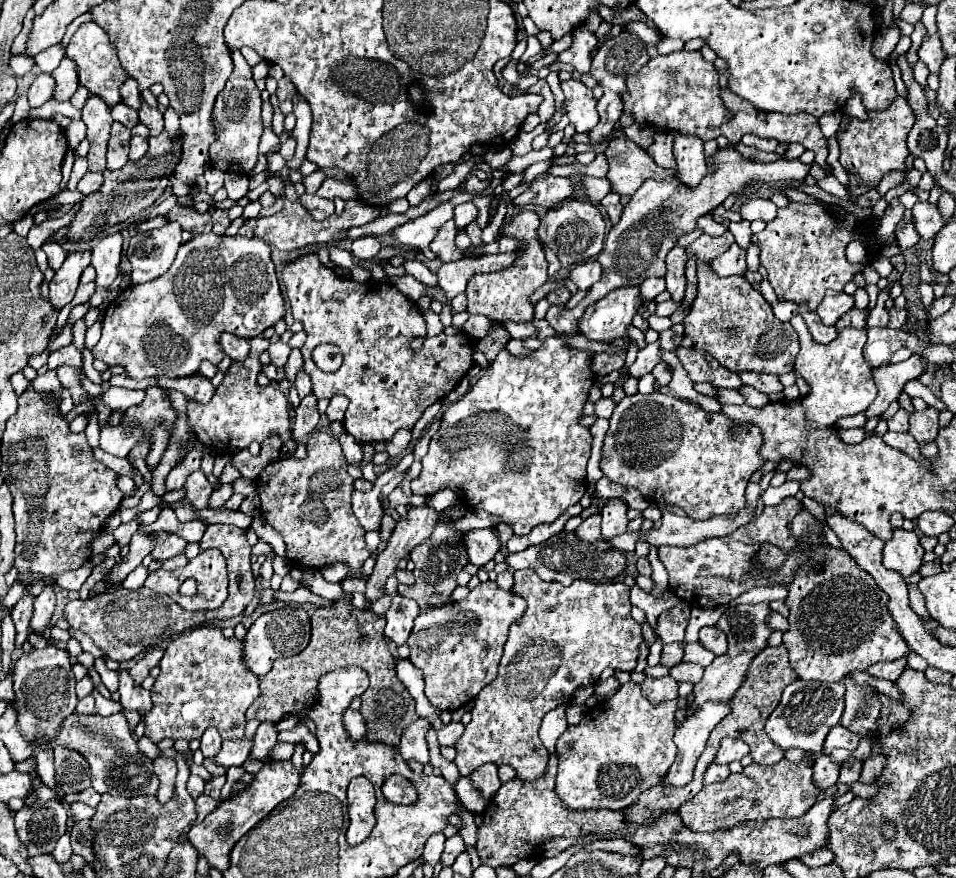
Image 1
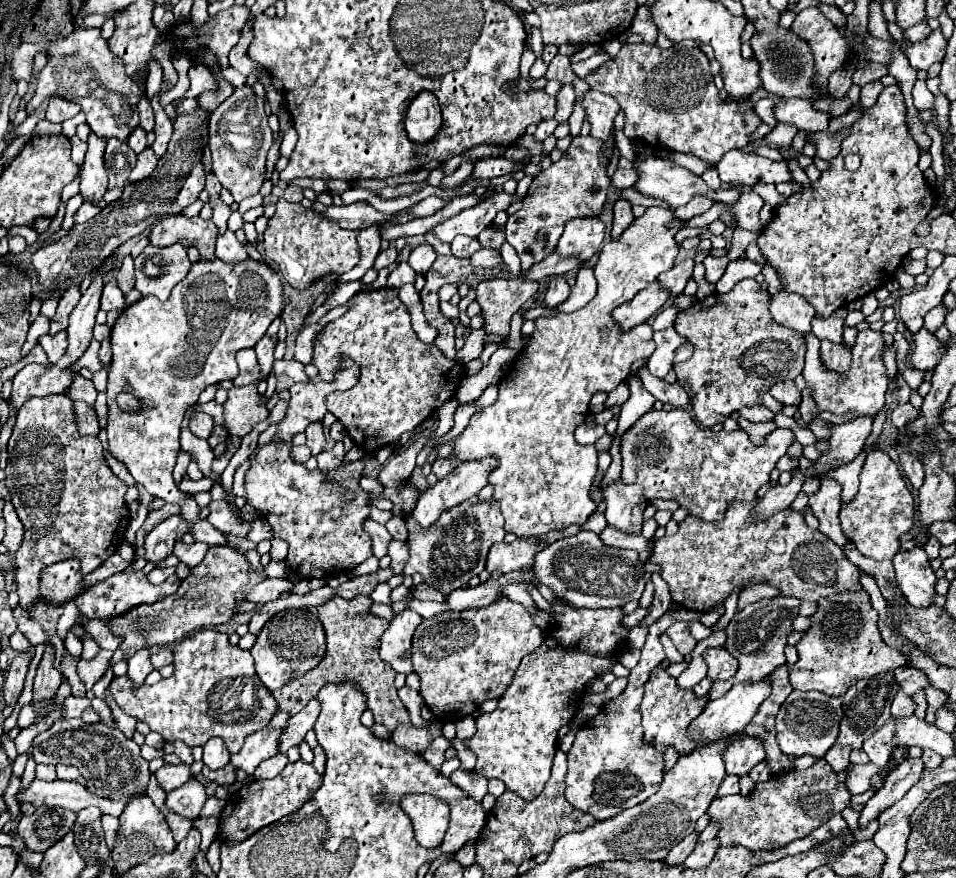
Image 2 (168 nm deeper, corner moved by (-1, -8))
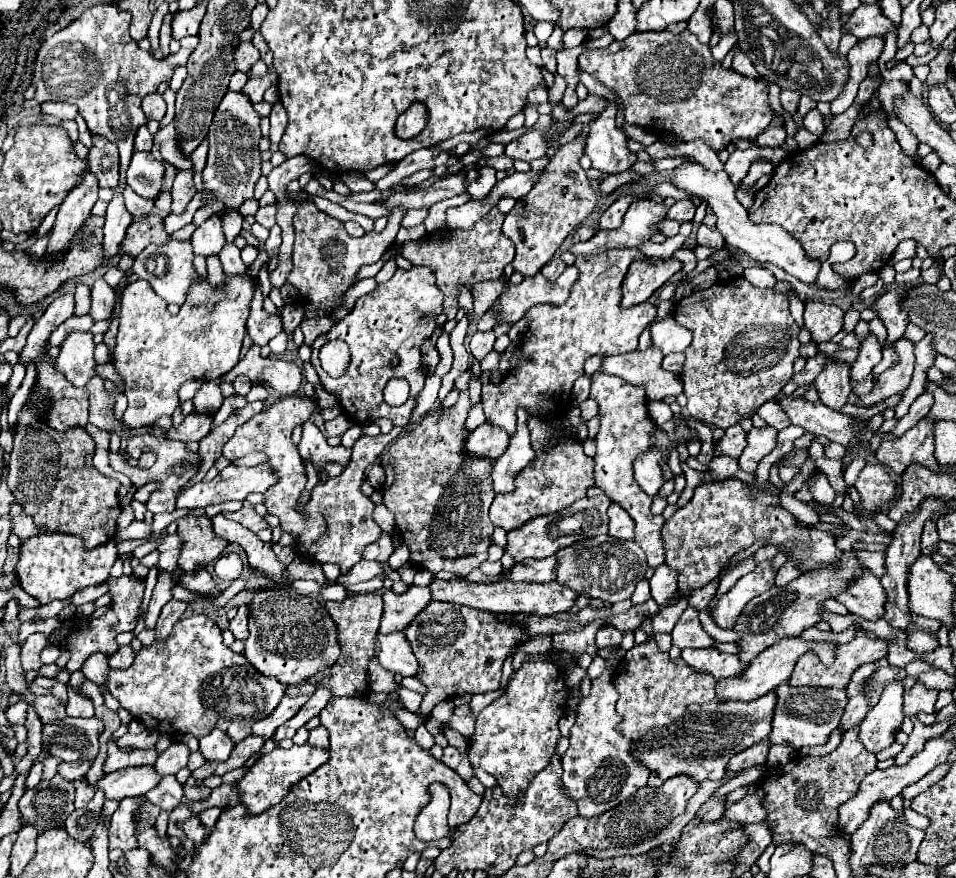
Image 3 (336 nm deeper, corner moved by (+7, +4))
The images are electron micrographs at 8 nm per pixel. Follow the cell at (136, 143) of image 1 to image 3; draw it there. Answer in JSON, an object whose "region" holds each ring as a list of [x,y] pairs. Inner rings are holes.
{"region":[[[135,150],[127,168],[127,184],[139,196],[147,200],[155,200],[155,196],[163,188],[163,174],[165,174],[165,168],[161,160],[157,160],[151,152]]]}

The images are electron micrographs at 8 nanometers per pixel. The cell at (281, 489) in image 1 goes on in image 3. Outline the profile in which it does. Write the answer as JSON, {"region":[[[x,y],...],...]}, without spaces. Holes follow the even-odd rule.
{"region":[[[429,374],[425,380],[423,390],[419,392],[419,398],[415,398],[415,410],[411,414],[411,422],[407,426],[399,428],[393,426],[389,434],[379,434],[375,438],[361,436],[353,444],[353,456],[351,462],[343,468],[343,472],[335,478],[327,478],[325,482],[317,482],[317,486],[311,490],[309,500],[303,504],[299,502],[305,484],[307,474],[303,466],[303,458],[297,452],[297,446],[291,442],[291,432],[297,425],[302,425],[308,420],[313,410],[318,408],[330,408],[338,404],[337,397],[327,392],[321,385],[315,386],[315,398],[293,394],[291,398],[279,398],[279,402],[273,402],[269,408],[263,408],[263,412],[255,414],[249,422],[237,428],[235,436],[223,446],[223,456],[237,460],[251,452],[263,452],[267,454],[267,464],[275,474],[279,476],[279,482],[271,486],[267,492],[263,492],[263,504],[269,514],[275,514],[281,520],[281,530],[289,532],[297,538],[299,554],[307,556],[309,560],[315,560],[319,564],[335,562],[341,566],[341,572],[345,574],[353,564],[357,564],[363,556],[363,548],[371,542],[375,542],[381,534],[381,528],[371,518],[375,504],[371,498],[367,498],[361,492],[361,482],[365,480],[365,470],[383,454],[385,446],[389,446],[401,432],[409,430],[419,418],[423,418],[433,404],[437,402],[437,392],[441,388],[441,378],[437,374]]]}

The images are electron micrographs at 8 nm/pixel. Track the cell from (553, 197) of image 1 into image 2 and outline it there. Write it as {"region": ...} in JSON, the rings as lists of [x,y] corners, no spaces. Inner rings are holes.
{"region":[[[573,138],[567,158],[551,164],[539,176],[535,176],[523,206],[517,214],[509,216],[505,224],[507,242],[517,250],[521,258],[521,268],[527,272],[533,264],[545,260],[557,248],[563,228],[573,218],[593,218],[603,212],[607,200],[607,188],[611,180],[607,178],[607,168],[599,162],[599,154],[611,154],[611,142],[599,142],[595,138]]]}

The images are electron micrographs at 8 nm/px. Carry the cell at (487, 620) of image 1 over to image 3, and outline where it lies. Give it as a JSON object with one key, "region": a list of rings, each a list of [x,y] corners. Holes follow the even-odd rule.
{"region":[[[431,600],[407,626],[405,636],[417,656],[419,670],[415,678],[427,686],[423,702],[417,712],[431,714],[433,706],[443,700],[453,700],[463,694],[499,690],[501,666],[509,650],[513,650],[525,636],[523,626],[527,614],[489,614],[471,606],[459,606],[453,602]],[[515,616],[519,622],[515,622]]]}

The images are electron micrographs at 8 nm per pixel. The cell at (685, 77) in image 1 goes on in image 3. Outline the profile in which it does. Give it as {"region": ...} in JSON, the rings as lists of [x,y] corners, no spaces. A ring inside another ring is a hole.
{"region":[[[667,30],[643,32],[643,34],[633,32],[625,40],[621,42],[615,40],[607,48],[583,52],[579,56],[579,66],[623,100],[627,110],[627,116],[625,116],[627,124],[647,128],[655,134],[675,134],[683,138],[683,142],[701,140],[715,152],[725,150],[733,140],[757,138],[773,120],[773,110],[767,100],[765,82],[721,68],[721,64],[713,60],[709,46],[701,44],[689,30],[681,32],[679,36]]]}

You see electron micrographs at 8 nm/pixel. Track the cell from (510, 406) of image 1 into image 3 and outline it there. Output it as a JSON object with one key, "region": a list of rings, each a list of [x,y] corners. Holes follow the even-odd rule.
{"region":[[[637,248],[609,250],[603,254],[591,256],[591,258],[577,258],[575,266],[579,268],[581,276],[579,276],[579,282],[575,282],[567,302],[559,304],[559,306],[539,304],[539,306],[533,306],[531,310],[527,310],[527,314],[523,316],[529,322],[529,328],[523,336],[525,342],[519,344],[519,350],[527,356],[527,360],[521,362],[519,366],[511,368],[501,378],[501,382],[497,382],[497,384],[489,382],[483,386],[481,402],[483,402],[487,422],[503,428],[509,436],[515,434],[515,410],[517,410],[517,406],[527,406],[527,410],[531,410],[531,414],[535,414],[535,418],[531,418],[531,422],[527,422],[527,428],[531,430],[531,446],[535,446],[535,462],[531,462],[531,466],[527,466],[527,470],[523,470],[523,474],[519,474],[519,478],[515,478],[515,490],[511,494],[497,494],[495,496],[495,500],[491,504],[491,514],[489,514],[489,518],[495,526],[501,526],[503,530],[513,530],[513,528],[525,524],[527,520],[531,520],[539,514],[555,514],[555,512],[571,506],[571,502],[583,498],[585,490],[589,486],[593,486],[593,458],[583,452],[581,442],[563,442],[563,438],[555,438],[555,418],[559,418],[559,414],[567,414],[565,410],[571,406],[573,382],[585,374],[583,364],[587,358],[597,356],[597,354],[611,356],[611,354],[633,352],[637,348],[641,332],[657,318],[657,308],[649,302],[630,308],[619,306],[621,280],[627,274],[629,264],[635,260],[657,262],[661,258],[655,258],[655,256],[649,258],[649,256],[641,254],[641,250],[637,250]]]}

